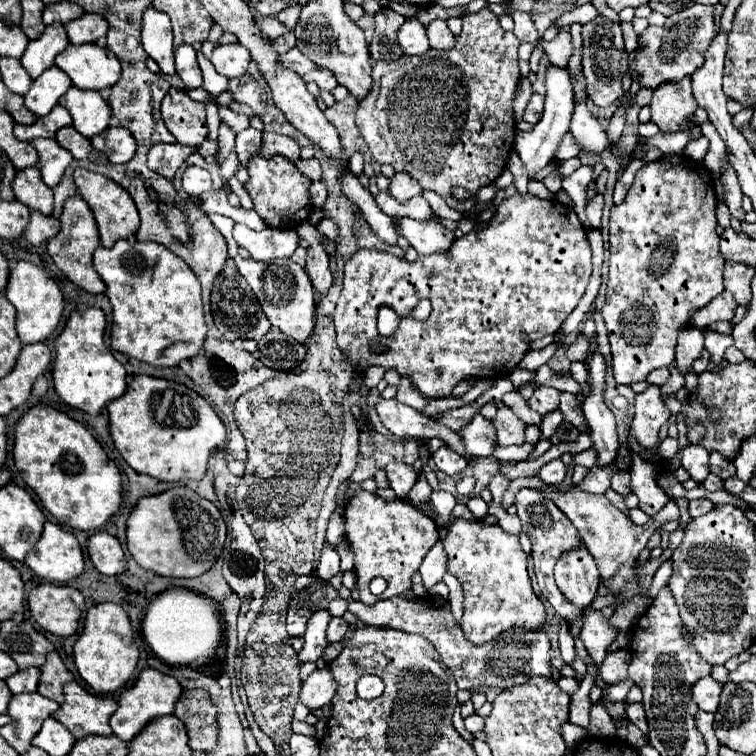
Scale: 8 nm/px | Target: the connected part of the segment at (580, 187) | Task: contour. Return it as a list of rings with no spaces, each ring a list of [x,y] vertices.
[[[580,166],[572,176],[566,176],[564,178],[564,184],[562,188],[568,190],[568,194],[572,196],[574,200],[574,212],[578,216],[581,224],[584,226],[585,230],[592,228],[589,222],[586,222],[586,194],[588,194],[588,188],[592,184],[592,174],[594,174],[594,168],[592,166]]]

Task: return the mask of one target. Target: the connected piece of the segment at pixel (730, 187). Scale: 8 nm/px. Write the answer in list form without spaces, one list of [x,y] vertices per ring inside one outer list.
[[[728,166],[726,170],[724,170],[724,174],[722,174],[722,184],[724,184],[724,188],[726,188],[726,206],[730,208],[730,214],[736,218],[736,220],[740,220],[740,222],[744,222],[744,210],[742,210],[742,190],[740,190],[740,184],[738,184],[738,180],[736,180],[736,174],[734,174],[734,170],[732,170],[732,166]]]

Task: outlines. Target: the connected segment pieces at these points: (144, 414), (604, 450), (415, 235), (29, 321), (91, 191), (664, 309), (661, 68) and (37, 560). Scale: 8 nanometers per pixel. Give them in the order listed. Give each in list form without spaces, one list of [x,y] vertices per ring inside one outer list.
[[[146,374],[134,376],[126,394],[108,404],[108,414],[110,414],[110,434],[122,458],[138,474],[148,474],[162,482],[202,480],[206,474],[208,458],[226,440],[226,426],[200,394],[186,388],[184,384],[164,378],[152,378]]]
[[[600,348],[590,354],[590,394],[584,398],[582,412],[590,424],[592,448],[598,452],[598,466],[608,466],[616,460],[618,454],[618,434],[616,418],[606,404],[606,360]]]
[[[392,218],[392,220],[396,234],[404,236],[416,248],[418,254],[446,252],[454,242],[452,230],[446,230],[436,220],[428,220],[428,222],[418,222],[412,218]]]
[[[18,262],[10,270],[10,280],[6,286],[6,298],[16,306],[18,312],[18,322],[16,330],[22,340],[22,344],[36,344],[44,342],[48,336],[52,336],[62,320],[62,310],[64,310],[64,298],[58,288],[58,284],[36,264],[32,262]]]
[[[76,168],[74,170],[74,184],[78,188],[78,194],[88,202],[88,206],[94,212],[94,218],[98,222],[98,230],[100,230],[100,242],[106,248],[112,248],[114,242],[128,238],[132,234],[136,234],[138,226],[140,226],[140,216],[138,210],[134,206],[134,200],[130,198],[130,194],[126,194],[126,190],[122,190],[122,186],[118,186],[114,180],[84,170],[84,168]]]
[[[674,154],[656,162],[648,162],[644,168],[640,168],[624,202],[612,206],[610,210],[610,272],[602,318],[608,328],[612,368],[618,384],[630,386],[632,382],[646,380],[652,370],[670,366],[676,356],[678,334],[690,328],[690,318],[694,312],[698,312],[724,290],[724,258],[718,250],[720,236],[716,234],[716,208],[714,202],[708,200],[710,192],[712,174],[708,168],[684,154]]]
[[[694,4],[686,10],[680,10],[678,14],[672,14],[666,24],[660,26],[648,26],[640,34],[640,52],[636,56],[636,64],[632,66],[634,78],[640,78],[640,84],[646,88],[656,88],[662,82],[678,82],[684,76],[692,76],[692,72],[702,66],[702,56],[710,42],[714,40],[714,6]]]
[[[54,522],[44,524],[36,548],[24,562],[40,578],[58,584],[74,580],[84,572],[84,554],[76,536]]]

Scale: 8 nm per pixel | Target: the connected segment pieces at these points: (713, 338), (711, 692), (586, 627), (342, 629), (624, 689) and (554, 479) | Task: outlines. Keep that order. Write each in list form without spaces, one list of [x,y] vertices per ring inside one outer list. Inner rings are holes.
[[[718,332],[708,334],[704,340],[704,344],[708,344],[706,350],[710,352],[714,362],[726,362],[724,352],[726,352],[726,348],[732,346],[732,342],[734,342],[734,338],[730,338],[730,334],[718,334]]]
[[[706,676],[692,686],[692,696],[694,696],[700,710],[714,712],[718,708],[720,690],[722,690],[722,684],[716,682],[712,676]]]
[[[586,608],[582,612],[582,630],[580,630],[580,640],[584,642],[586,650],[594,658],[596,664],[600,664],[608,652],[610,642],[616,636],[616,628],[610,626],[608,618],[604,618],[598,610]]]
[[[334,616],[334,618],[330,620],[330,626],[328,626],[328,642],[332,644],[332,642],[342,640],[344,634],[348,632],[348,628],[350,628],[350,624],[348,624],[344,618]]]
[[[624,680],[624,682],[620,682],[620,684],[614,684],[614,686],[608,686],[608,692],[606,692],[606,700],[608,702],[624,702],[624,698],[626,698],[626,694],[628,694],[628,690],[634,686],[634,682],[632,680]]]
[[[560,458],[550,460],[548,464],[544,464],[538,470],[538,478],[542,482],[546,482],[546,484],[558,484],[558,482],[564,480],[564,476],[566,476],[566,466],[564,466],[564,462]]]

